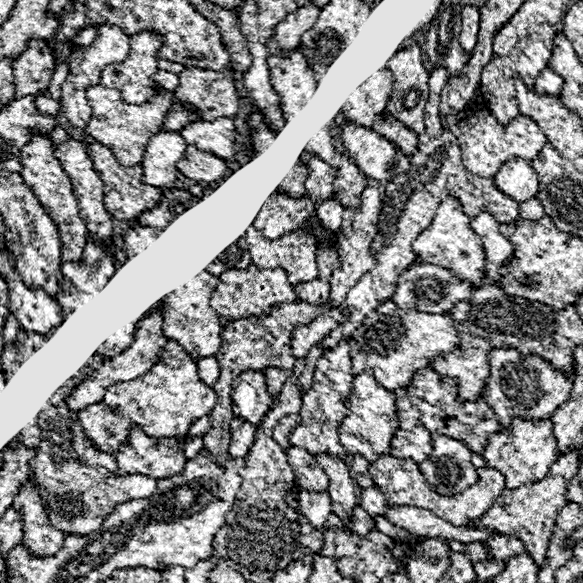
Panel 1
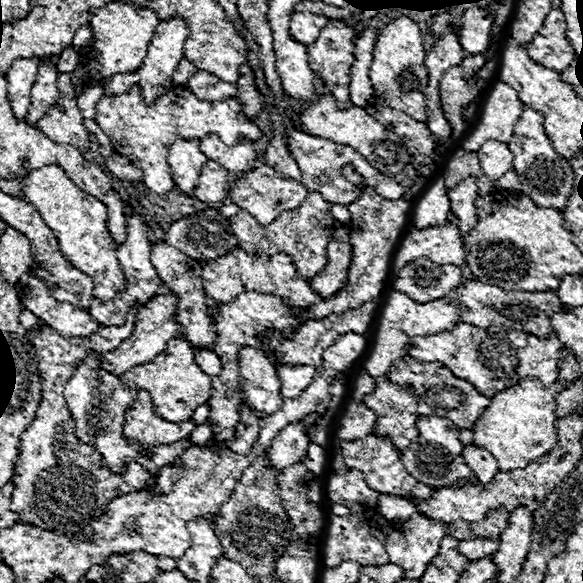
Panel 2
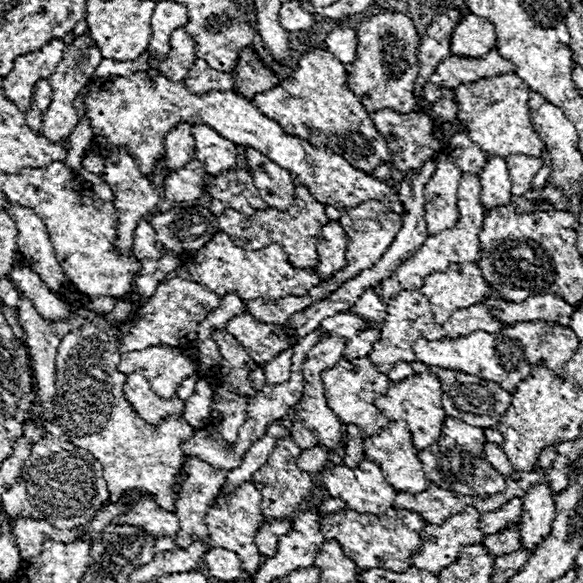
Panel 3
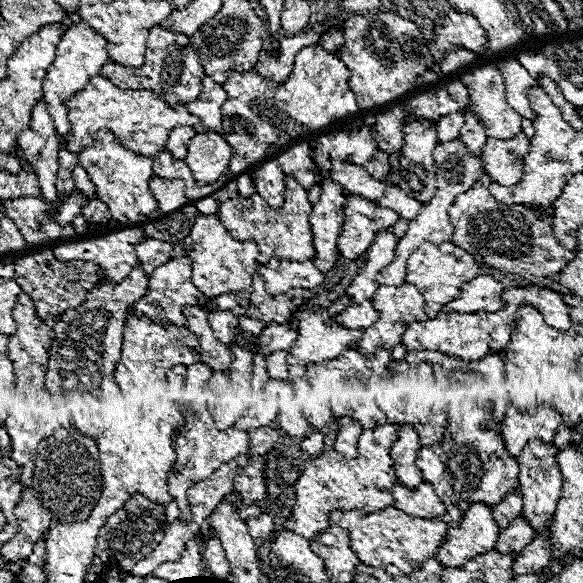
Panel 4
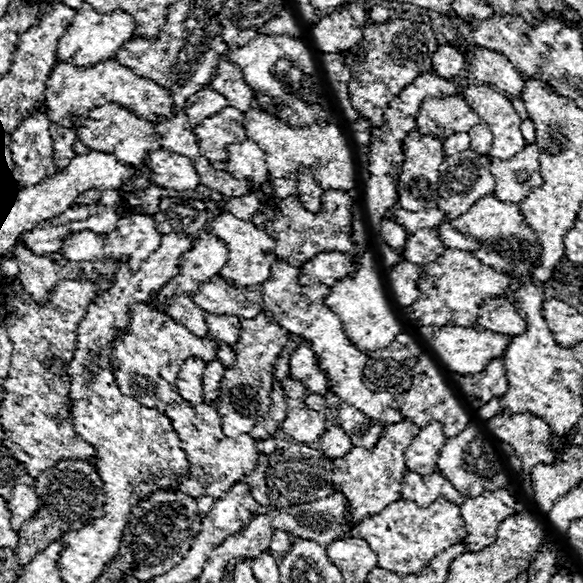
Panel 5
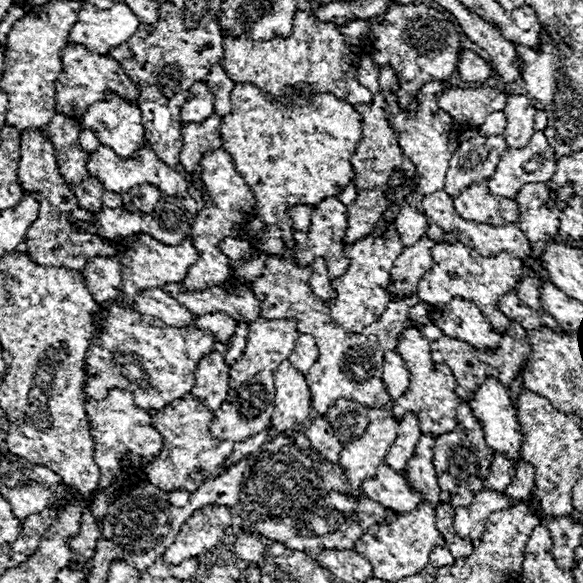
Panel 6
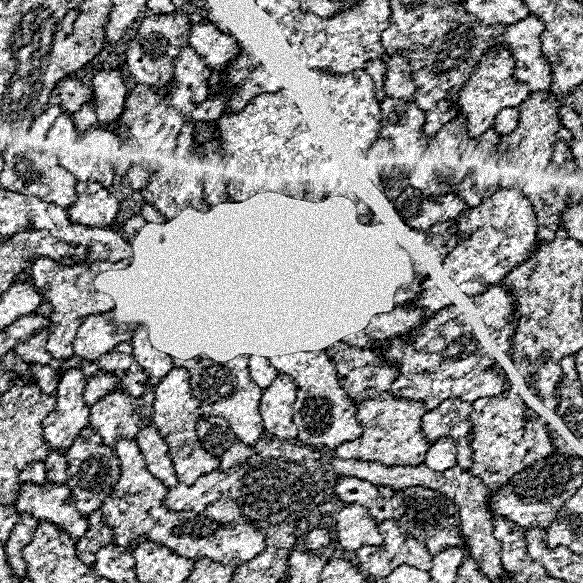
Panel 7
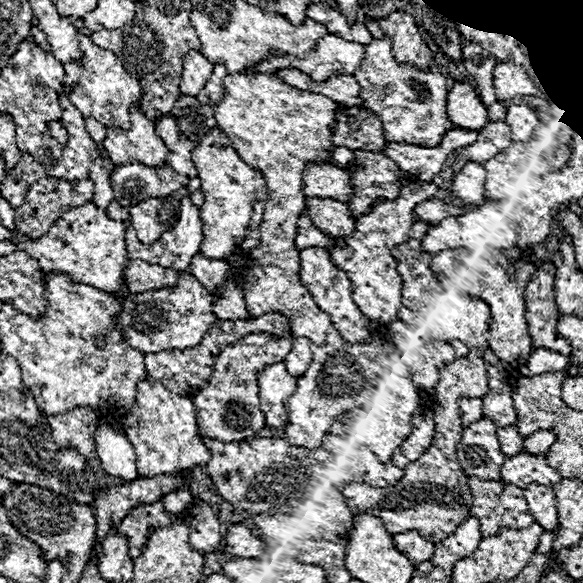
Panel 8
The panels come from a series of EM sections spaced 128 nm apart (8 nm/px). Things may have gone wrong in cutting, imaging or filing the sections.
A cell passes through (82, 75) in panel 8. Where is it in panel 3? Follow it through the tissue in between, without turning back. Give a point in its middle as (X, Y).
(135, 196)

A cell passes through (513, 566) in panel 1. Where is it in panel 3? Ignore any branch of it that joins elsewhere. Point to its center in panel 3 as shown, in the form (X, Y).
(539, 510)

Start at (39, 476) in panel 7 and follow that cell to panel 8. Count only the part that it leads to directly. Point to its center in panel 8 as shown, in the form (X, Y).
(538, 443)

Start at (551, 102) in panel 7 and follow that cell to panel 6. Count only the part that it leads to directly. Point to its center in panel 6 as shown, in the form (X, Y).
(73, 163)

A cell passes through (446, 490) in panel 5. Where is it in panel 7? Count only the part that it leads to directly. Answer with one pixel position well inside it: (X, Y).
(281, 483)

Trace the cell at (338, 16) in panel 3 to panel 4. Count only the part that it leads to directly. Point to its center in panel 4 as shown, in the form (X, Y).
(360, 2)

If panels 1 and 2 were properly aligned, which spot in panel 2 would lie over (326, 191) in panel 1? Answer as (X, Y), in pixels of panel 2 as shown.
(325, 183)

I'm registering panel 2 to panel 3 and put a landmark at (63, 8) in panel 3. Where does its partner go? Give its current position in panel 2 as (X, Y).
(65, 5)

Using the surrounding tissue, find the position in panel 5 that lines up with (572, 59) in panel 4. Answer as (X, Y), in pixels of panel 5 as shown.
(572, 74)

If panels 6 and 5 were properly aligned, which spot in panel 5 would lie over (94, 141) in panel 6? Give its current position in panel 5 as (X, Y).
(92, 140)

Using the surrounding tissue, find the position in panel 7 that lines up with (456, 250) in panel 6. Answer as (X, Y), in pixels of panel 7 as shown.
(104, 265)

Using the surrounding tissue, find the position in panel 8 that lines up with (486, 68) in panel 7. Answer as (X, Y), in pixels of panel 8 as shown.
(112, 81)

